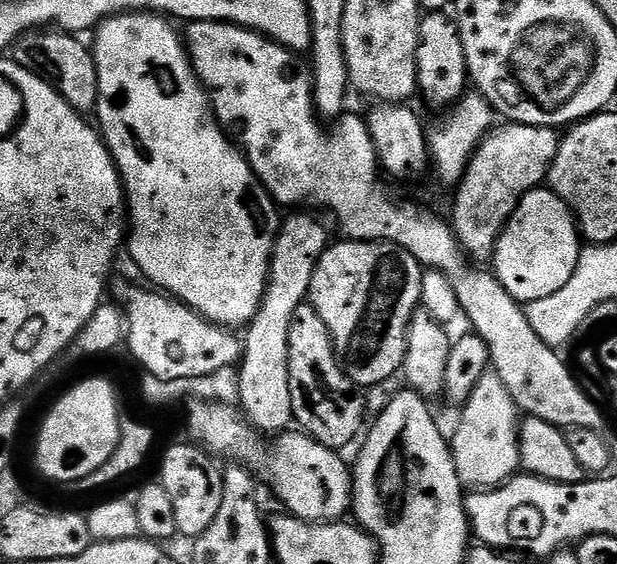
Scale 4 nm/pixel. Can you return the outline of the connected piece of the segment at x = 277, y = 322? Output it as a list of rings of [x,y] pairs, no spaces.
[[[305,212],[290,213],[293,215],[278,225],[273,255],[269,257],[265,295],[255,316],[244,327],[241,360],[236,371],[237,394],[241,397],[240,413],[252,429],[265,436],[288,431],[294,425],[289,371],[289,337],[293,317],[300,306],[306,305],[311,276],[331,242],[328,228],[319,219],[301,213]]]

